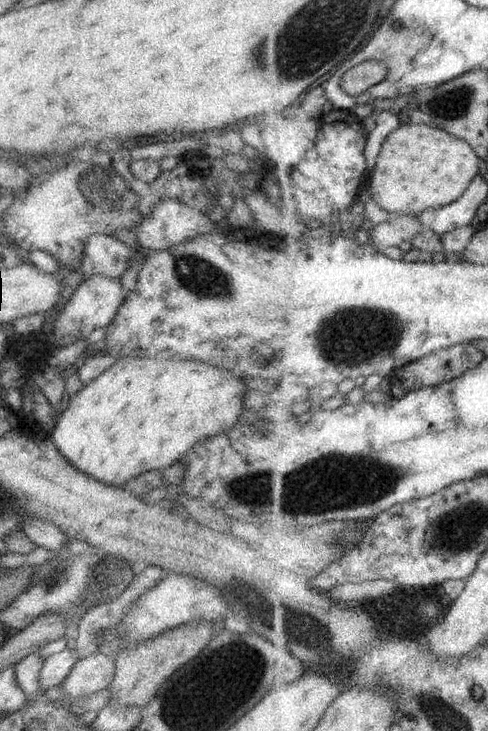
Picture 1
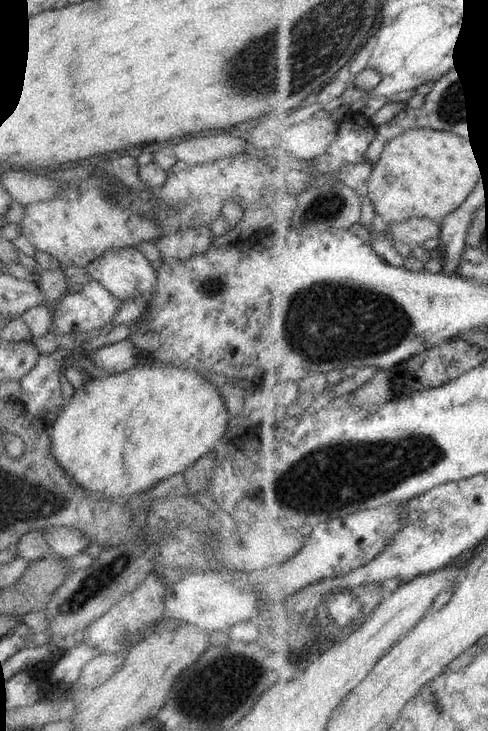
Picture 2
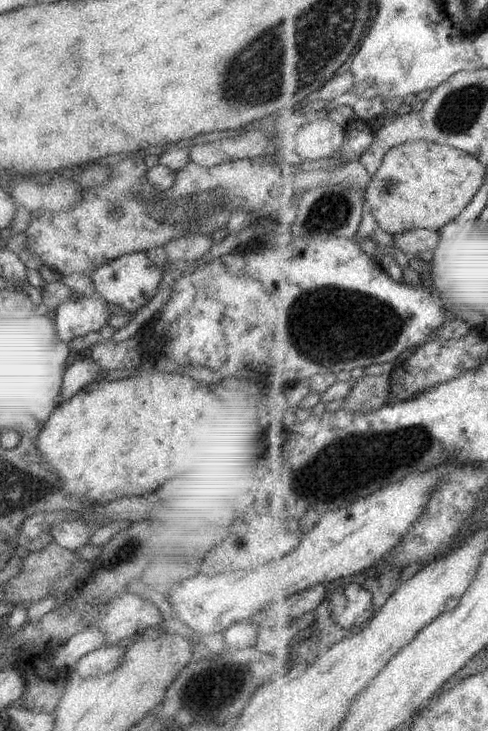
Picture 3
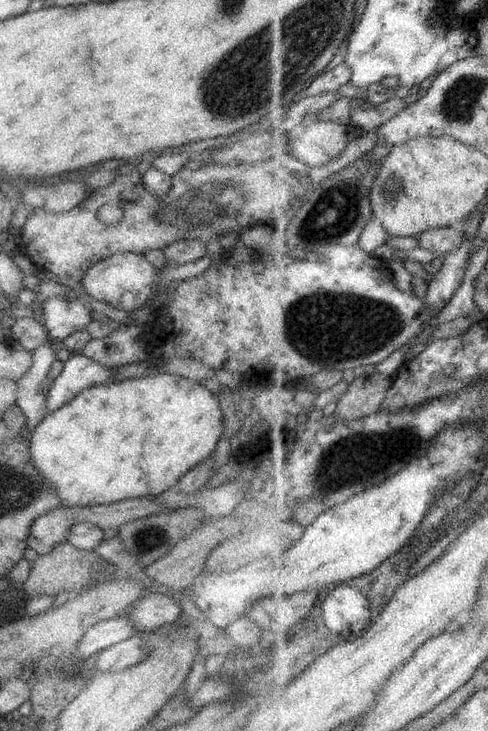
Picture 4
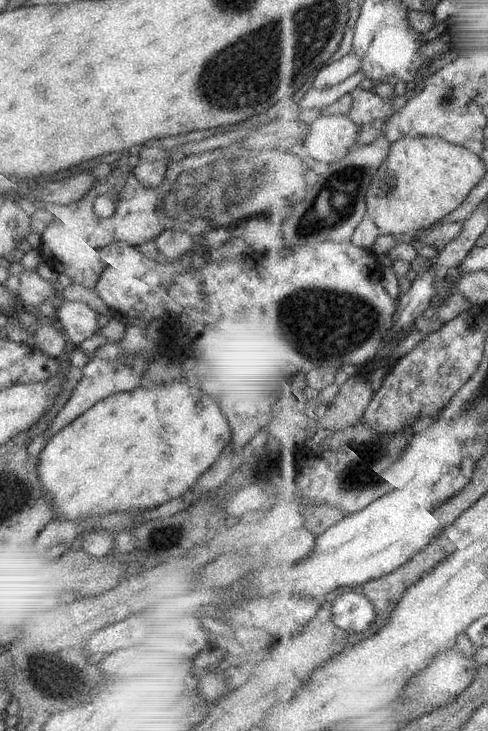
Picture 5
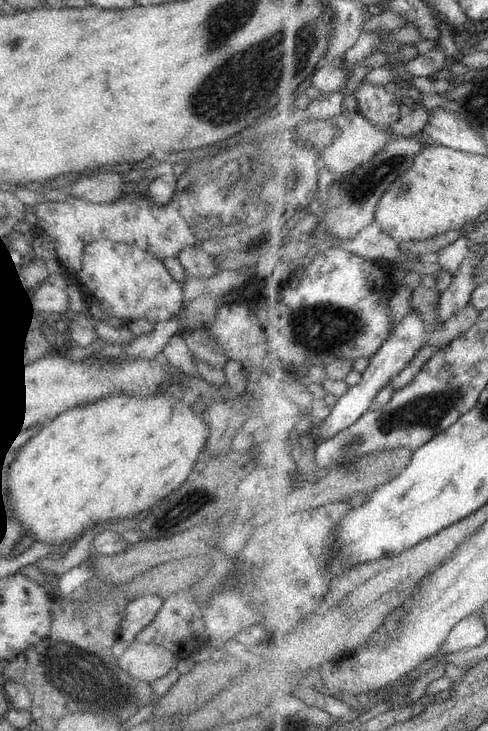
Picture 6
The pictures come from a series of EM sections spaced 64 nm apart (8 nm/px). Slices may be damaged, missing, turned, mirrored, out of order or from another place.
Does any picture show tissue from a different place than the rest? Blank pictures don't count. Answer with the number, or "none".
none

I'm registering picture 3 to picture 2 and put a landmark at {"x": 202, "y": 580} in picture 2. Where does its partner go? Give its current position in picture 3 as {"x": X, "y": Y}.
{"x": 196, "y": 583}

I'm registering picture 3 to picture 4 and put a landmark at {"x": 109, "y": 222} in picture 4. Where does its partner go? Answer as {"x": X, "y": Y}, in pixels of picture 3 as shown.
{"x": 116, "y": 222}

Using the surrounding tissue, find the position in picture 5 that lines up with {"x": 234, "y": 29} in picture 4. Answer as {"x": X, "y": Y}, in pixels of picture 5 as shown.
{"x": 243, "y": 17}

